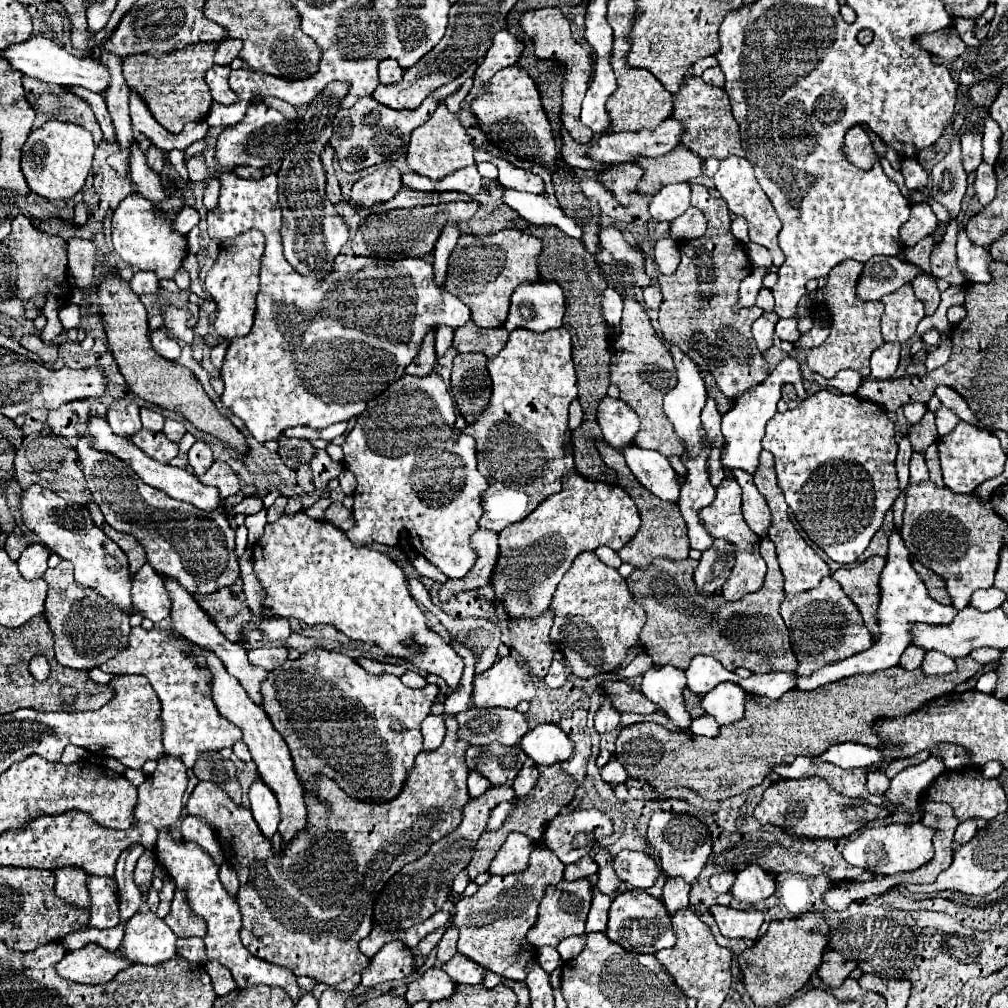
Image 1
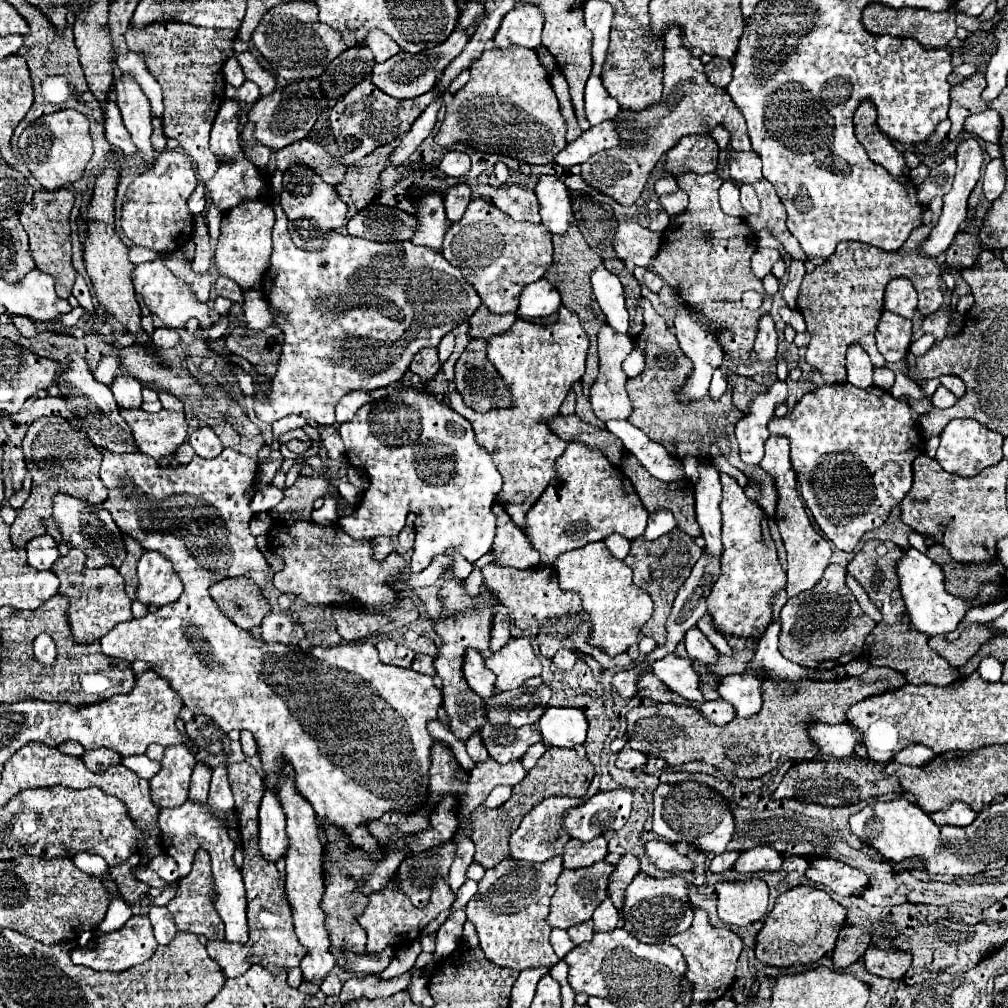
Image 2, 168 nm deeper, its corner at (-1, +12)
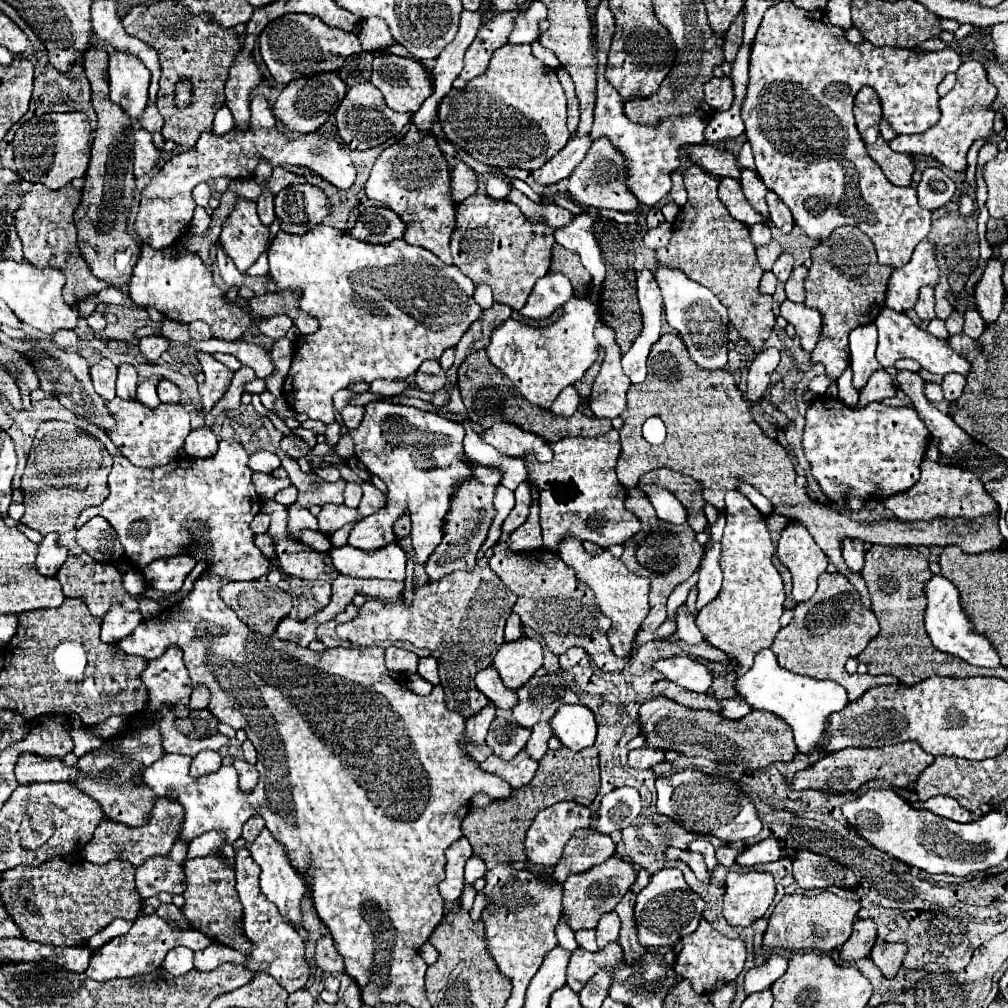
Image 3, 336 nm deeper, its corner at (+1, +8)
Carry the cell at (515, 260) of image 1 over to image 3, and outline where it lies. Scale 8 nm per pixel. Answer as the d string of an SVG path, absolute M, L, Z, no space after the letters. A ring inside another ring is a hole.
M473 194L457 206L451 234L453 264L469 276L475 286L491 286L495 302L507 304L511 310L519 312L533 284L549 272L551 246L555 242L553 232L555 230L545 228L545 224L529 224L515 204L485 194Z

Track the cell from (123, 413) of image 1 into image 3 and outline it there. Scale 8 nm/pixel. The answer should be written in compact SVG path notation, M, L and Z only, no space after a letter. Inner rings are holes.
M121 364L117 376L117 396L135 400L135 390L137 390L137 370L131 364Z

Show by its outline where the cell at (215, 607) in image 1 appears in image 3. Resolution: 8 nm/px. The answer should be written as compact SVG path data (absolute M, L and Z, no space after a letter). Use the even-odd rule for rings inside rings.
M257 580L227 582L221 586L219 596L241 616L251 632L259 632L263 636L273 634L277 620L285 618L293 606L287 592L277 586L263 586Z

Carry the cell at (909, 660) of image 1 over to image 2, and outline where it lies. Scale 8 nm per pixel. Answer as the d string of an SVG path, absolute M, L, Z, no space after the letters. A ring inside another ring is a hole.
M1003 602L977 606L977 608L973 608L973 610L971 610L971 612L969 612L969 614L963 618L963 622L959 624L959 628L957 628L955 632L947 634L947 638L949 638L949 640L955 640L955 638L959 636L959 632L961 632L961 628L963 628L963 626L969 626L969 624L985 624L985 622L993 622L993 620L995 620L995 618L999 618L1003 612L1005 612L1005 606L1003 606Z

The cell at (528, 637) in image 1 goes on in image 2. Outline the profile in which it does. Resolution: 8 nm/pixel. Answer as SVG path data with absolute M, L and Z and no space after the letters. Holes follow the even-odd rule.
M487 564L483 566L481 572L485 586L497 592L501 604L509 610L513 622L521 630L527 630L529 636L537 640L539 650L545 658L553 658L559 648L571 648L571 650L581 650L583 654L591 654L603 668L625 668L631 664L631 658L627 654L619 654L611 658L607 656L607 652L603 652L603 648L589 644L591 618L583 612L579 594L559 588L555 568L533 566L533 568L517 570L499 564Z

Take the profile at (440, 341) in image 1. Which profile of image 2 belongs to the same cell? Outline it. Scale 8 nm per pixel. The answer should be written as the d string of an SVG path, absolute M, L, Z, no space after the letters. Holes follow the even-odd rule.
M453 332L451 334L447 334L443 340L441 340L441 344L437 346L437 350L439 350L439 360L441 360L441 364L451 356L451 352L453 352L453 346L455 346L455 336L453 336Z

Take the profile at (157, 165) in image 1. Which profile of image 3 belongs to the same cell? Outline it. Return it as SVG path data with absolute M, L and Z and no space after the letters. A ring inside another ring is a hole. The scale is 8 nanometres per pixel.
M149 104L149 108L145 110L145 116L141 118L141 126L143 126L147 132L151 132L151 136L153 136L153 144L155 144L159 150L163 150L163 144L165 144L165 140L163 140L163 136L161 136L163 116L159 114L157 106Z

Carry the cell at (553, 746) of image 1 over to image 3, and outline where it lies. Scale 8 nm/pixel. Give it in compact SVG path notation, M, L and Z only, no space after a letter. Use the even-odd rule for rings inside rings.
M565 704L557 710L557 714L549 720L553 734L561 740L561 744L573 752L581 748L593 746L597 724L593 712L581 704Z

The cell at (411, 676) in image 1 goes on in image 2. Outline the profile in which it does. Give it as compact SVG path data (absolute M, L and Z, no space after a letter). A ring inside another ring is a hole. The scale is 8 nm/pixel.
M417 654L413 660L413 670L427 674L427 676L435 676L435 668L433 668L433 656L427 654Z

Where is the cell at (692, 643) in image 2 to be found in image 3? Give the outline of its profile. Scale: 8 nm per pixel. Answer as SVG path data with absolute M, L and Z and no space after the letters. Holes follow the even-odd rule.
M681 606L677 612L677 638L685 644L699 644L705 640L701 630L695 626L695 616L689 614L687 606Z

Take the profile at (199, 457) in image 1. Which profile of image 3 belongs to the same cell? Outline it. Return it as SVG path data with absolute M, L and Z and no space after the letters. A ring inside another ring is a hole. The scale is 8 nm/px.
M203 426L199 430L191 430L183 448L191 458L211 458L217 452L217 438Z

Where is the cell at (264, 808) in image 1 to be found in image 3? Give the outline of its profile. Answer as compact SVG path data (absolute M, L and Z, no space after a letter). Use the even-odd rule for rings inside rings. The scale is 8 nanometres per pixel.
M263 828L257 836L257 840L249 846L249 852L253 856L253 860L261 866L261 878L259 878L259 884L261 884L261 892L279 908L281 916L293 924L295 928L301 926L301 910L299 910L299 900L301 896L305 894L305 886L303 886L303 880L301 880L301 872L291 864L285 848L281 842L277 842L273 838L273 834Z

